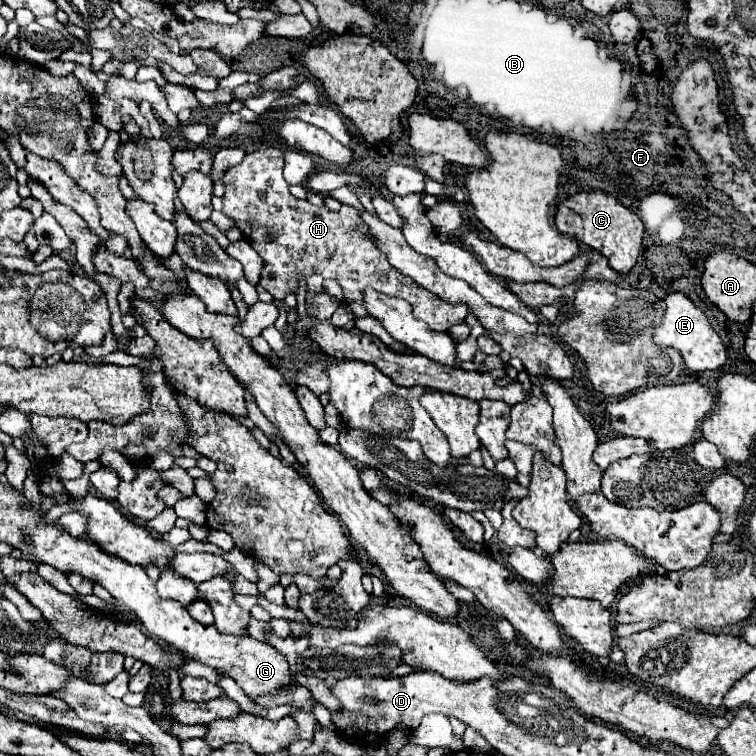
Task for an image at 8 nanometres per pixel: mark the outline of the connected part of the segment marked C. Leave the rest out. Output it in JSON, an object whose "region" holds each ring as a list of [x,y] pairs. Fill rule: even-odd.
{"region":[[[579,192],[559,202],[555,226],[559,232],[585,242],[589,248],[603,254],[609,260],[609,266],[619,274],[627,274],[637,264],[641,254],[643,222],[629,208],[605,192]]]}

